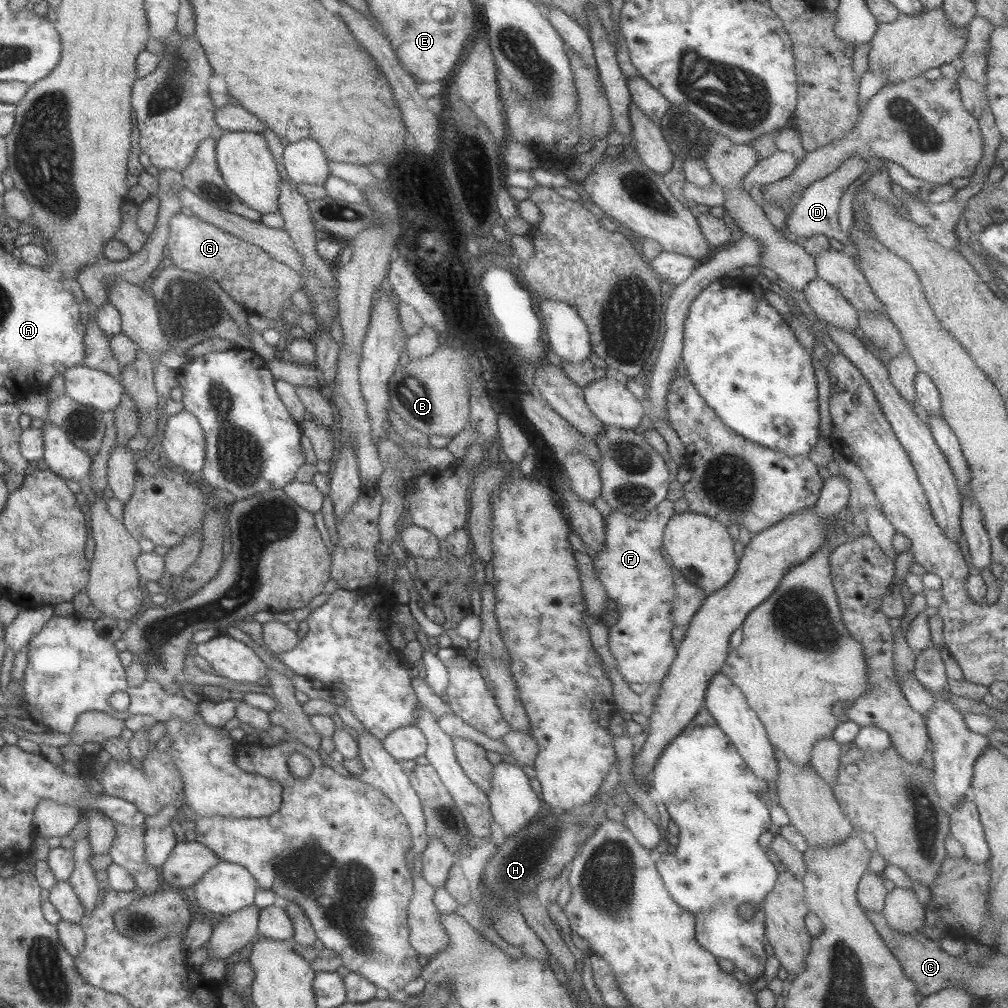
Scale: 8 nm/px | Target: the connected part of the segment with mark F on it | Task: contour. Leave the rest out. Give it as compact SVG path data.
M666 498L658 507L650 512L645 519L637 515L624 515L622 512L613 511L604 515L606 523L606 544L598 550L596 560L593 560L598 581L604 585L610 600L616 602L618 621L608 627L608 648L616 660L617 669L627 682L638 682L660 686L662 679L668 674L668 669L677 656L675 644L672 643L673 604L675 604L676 588L672 568L662 556L660 548L663 546L663 536L666 525L674 516L674 503Z

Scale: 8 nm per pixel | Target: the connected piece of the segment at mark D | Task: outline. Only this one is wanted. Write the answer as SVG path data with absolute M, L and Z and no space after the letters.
M856 153L852 158L848 158L836 172L828 174L826 178L820 178L817 181L812 181L801 194L801 199L795 202L795 207L787 216L786 228L780 231L786 240L802 245L805 240L814 236L815 234L824 234L829 239L835 238L839 240L847 248L847 253L857 261L857 250L854 242L850 240L840 229L840 222L838 221L838 208L840 208L840 200L844 196L844 192L852 184L856 182L864 173L866 169L866 159L860 158Z

